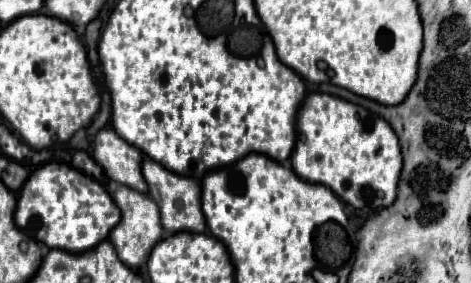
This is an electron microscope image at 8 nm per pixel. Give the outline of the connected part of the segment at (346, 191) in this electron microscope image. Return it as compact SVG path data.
M314 92L308 94L298 112L298 142L292 152L292 168L302 180L328 186L346 204L374 212L396 200L402 152L398 136L394 136L386 120L358 104Z

